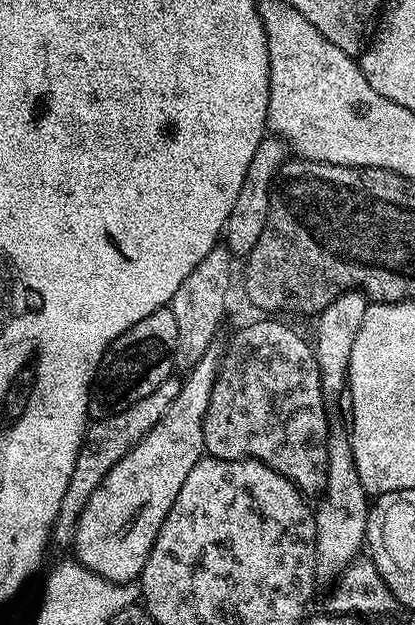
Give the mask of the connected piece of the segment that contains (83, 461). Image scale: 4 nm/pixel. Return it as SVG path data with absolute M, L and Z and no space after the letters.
M169 377L166 381L162 381L162 385L158 385L158 389L154 389L154 393L142 397L142 401L134 401L130 409L122 409L122 413L114 413L105 419L95 420L89 426L76 458L74 473L70 473L70 485L66 485L66 493L58 505L56 523L52 526L51 542L55 546L56 543L60 547L73 546L76 538L76 522L82 515L82 509L86 507L86 501L90 501L94 489L98 489L106 473L110 473L110 469L114 469L114 465L118 465L118 461L122 461L122 457L126 457L126 453L130 453L134 445L144 440L146 433L150 433L150 429L154 429L154 425L158 425L162 417L166 417L166 409L174 405L174 397L178 397L180 385L179 378Z

